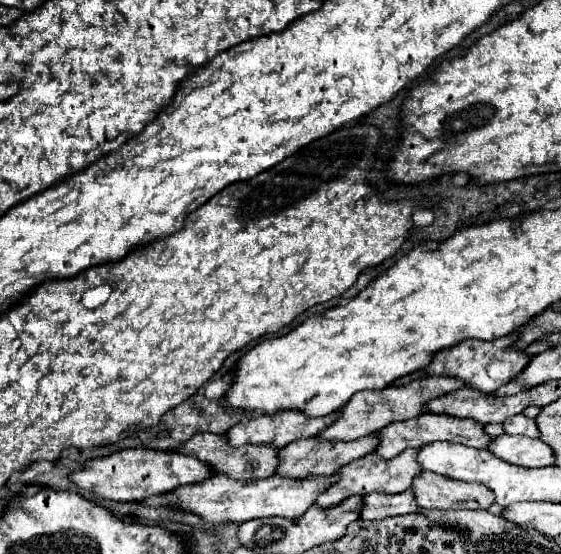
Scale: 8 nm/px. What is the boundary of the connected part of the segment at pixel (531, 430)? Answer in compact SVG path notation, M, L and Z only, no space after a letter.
M517 414L517 416L507 418L503 422L503 430L507 434L521 434L521 436L529 436L529 438L537 438L539 436L539 430L537 430L535 420L525 418L523 414Z

